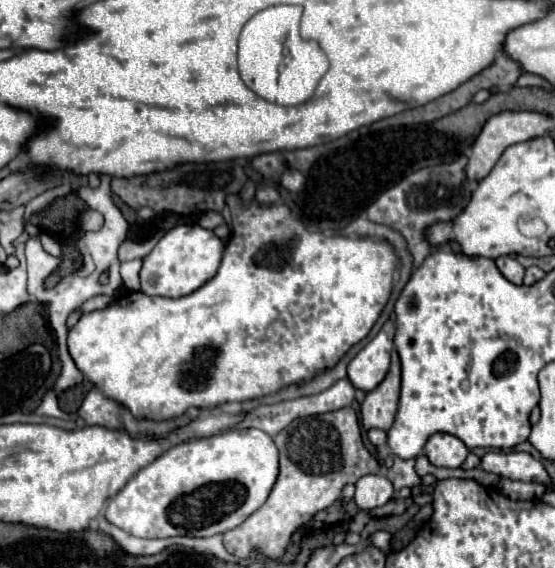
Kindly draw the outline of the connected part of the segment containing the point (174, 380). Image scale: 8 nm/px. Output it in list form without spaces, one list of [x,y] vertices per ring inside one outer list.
[[[237,195],[227,197],[227,205],[233,215],[233,235],[227,243],[223,261],[219,265],[219,271],[213,279],[209,279],[203,287],[193,291],[191,295],[179,297],[179,299],[167,299],[167,297],[149,297],[141,291],[131,291],[117,301],[113,301],[109,307],[101,311],[91,311],[81,315],[77,325],[69,331],[67,347],[69,353],[77,365],[77,369],[107,397],[121,405],[125,405],[137,419],[175,419],[185,415],[191,407],[197,409],[211,409],[219,407],[223,403],[243,403],[249,399],[257,399],[263,395],[271,395],[287,385],[301,385],[311,381],[315,375],[331,369],[337,365],[337,361],[361,339],[365,339],[379,319],[393,285],[393,271],[397,257],[393,253],[393,247],[387,241],[371,241],[371,239],[349,239],[349,237],[327,237],[323,233],[311,233],[303,227],[301,221],[291,219],[291,213],[285,205],[277,207],[261,207],[255,201],[249,207],[241,207]]]

